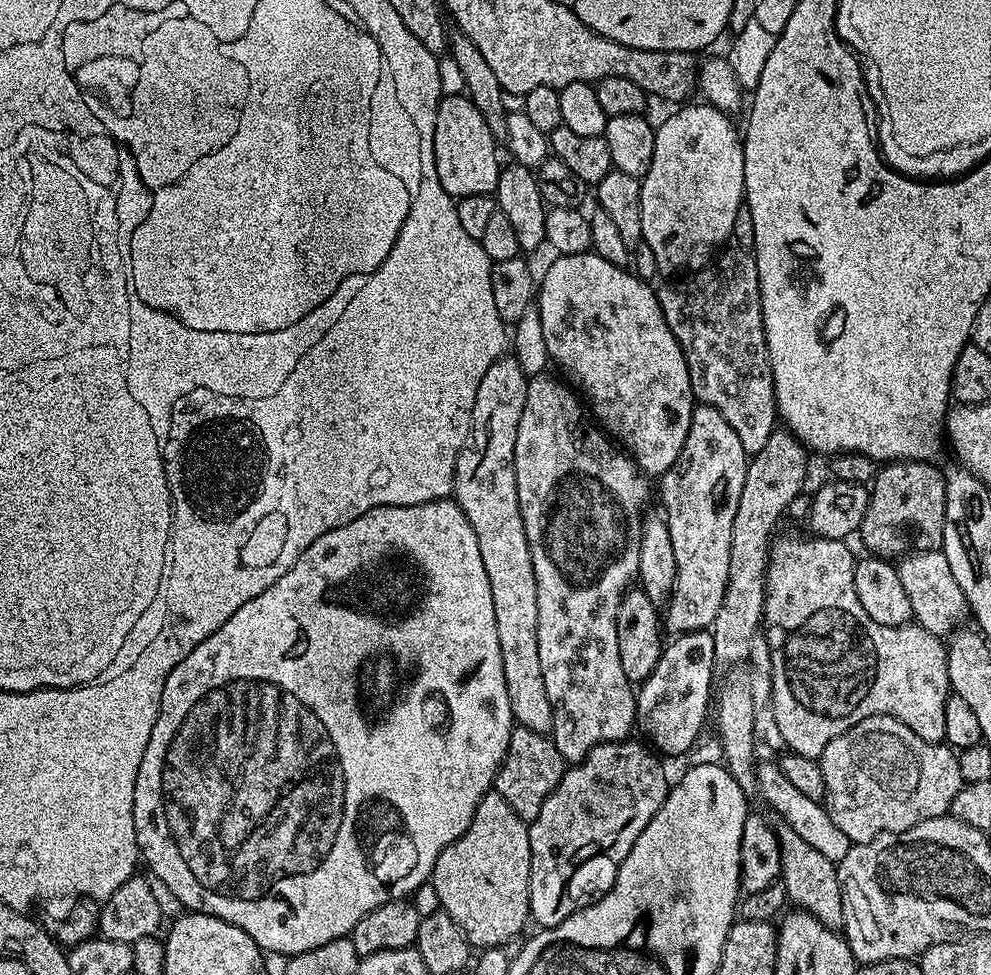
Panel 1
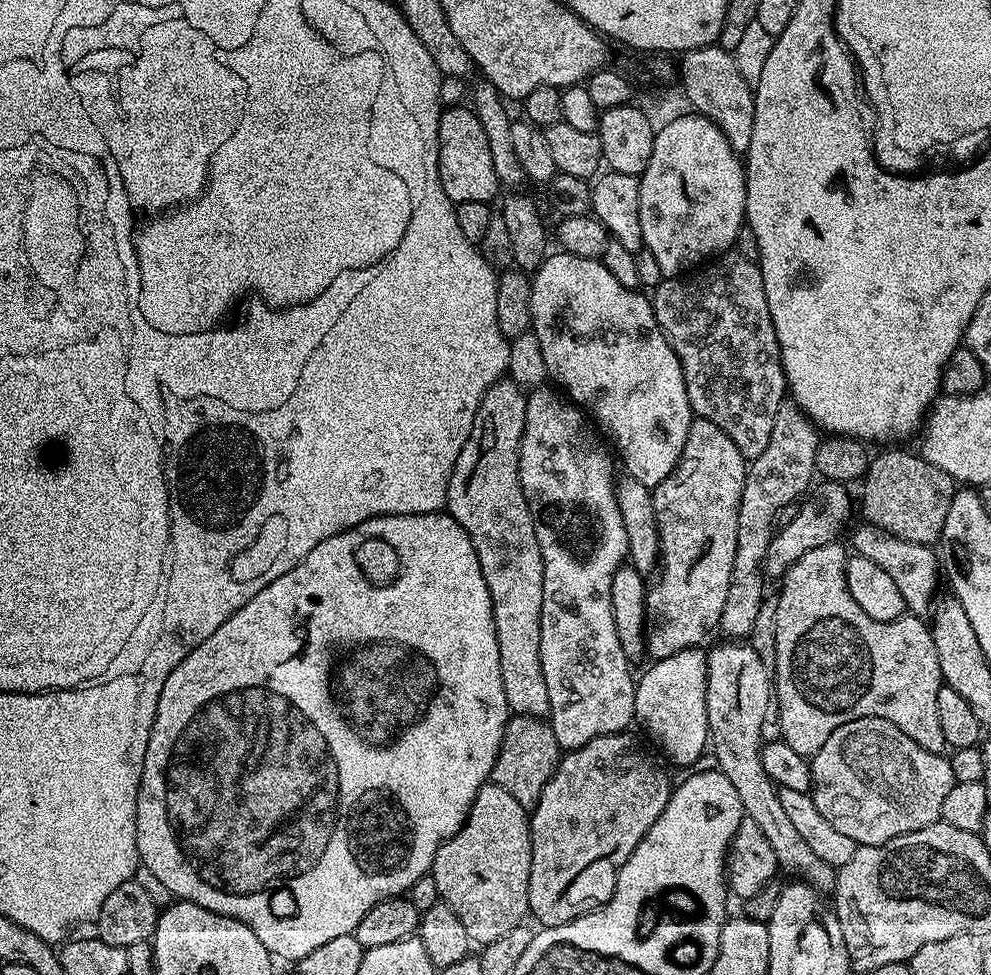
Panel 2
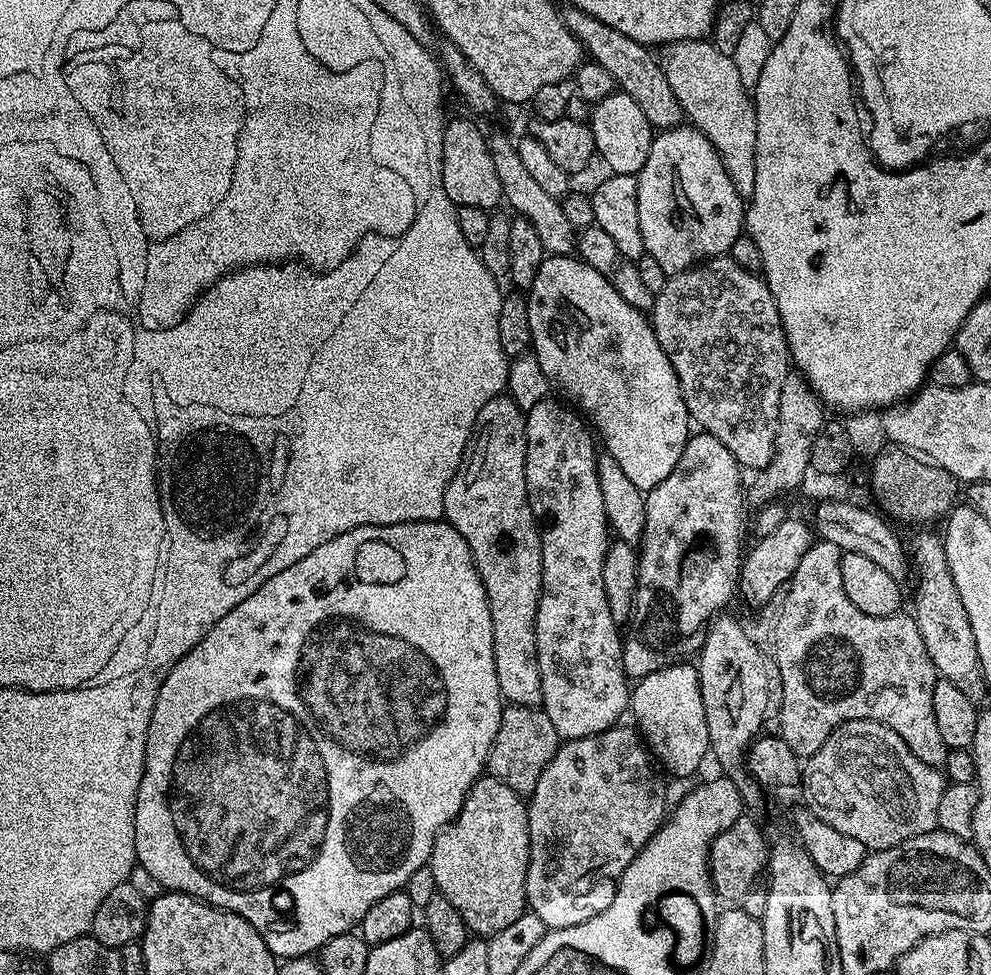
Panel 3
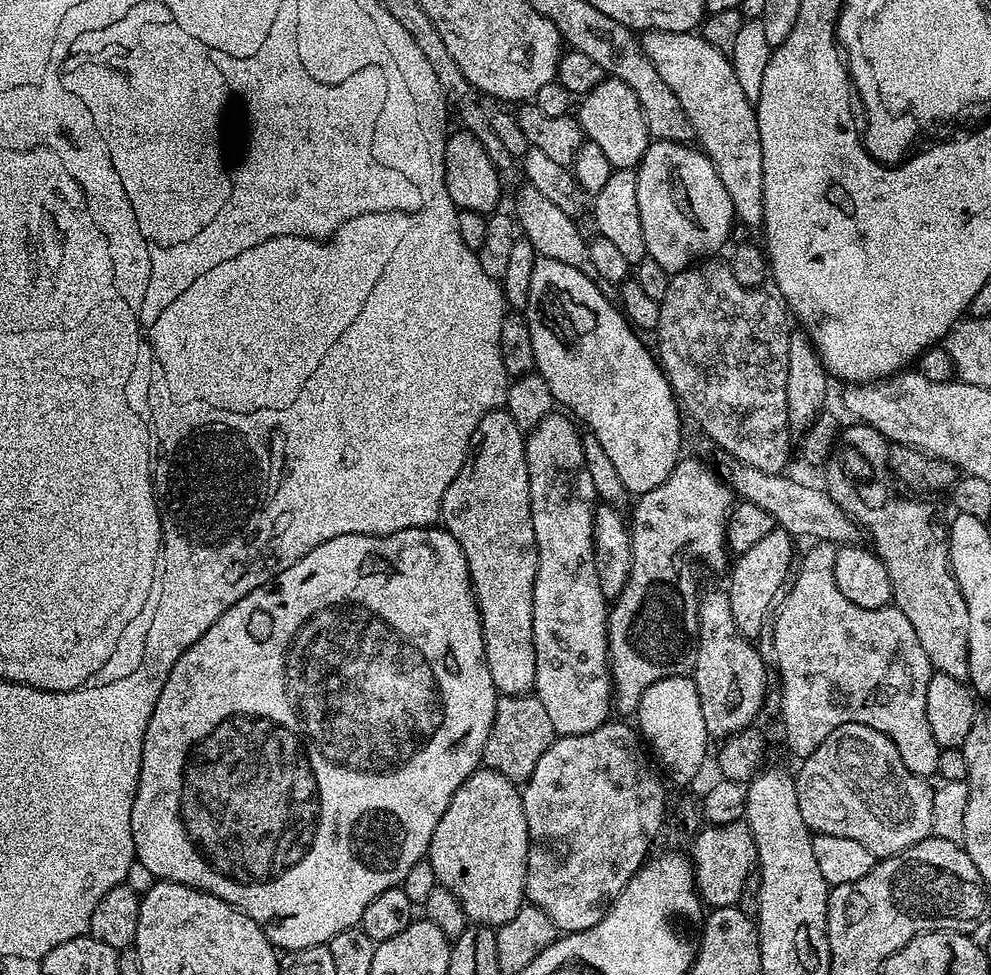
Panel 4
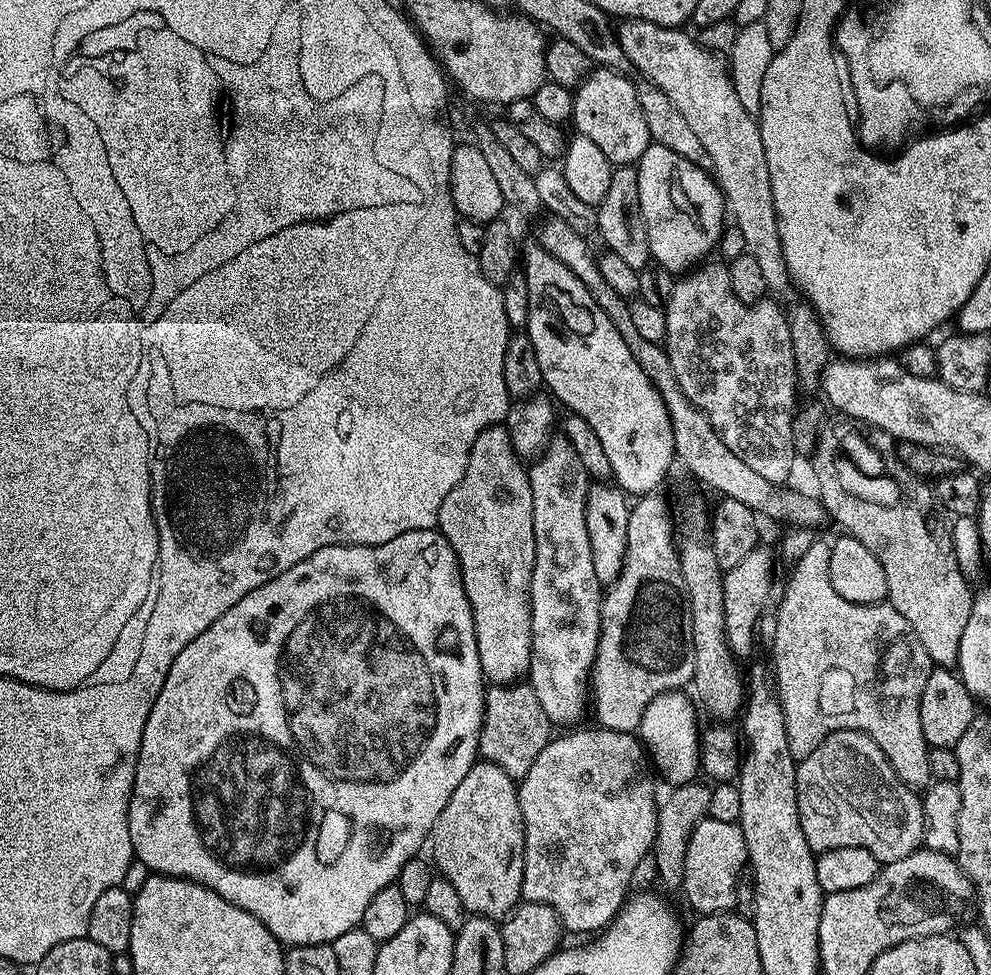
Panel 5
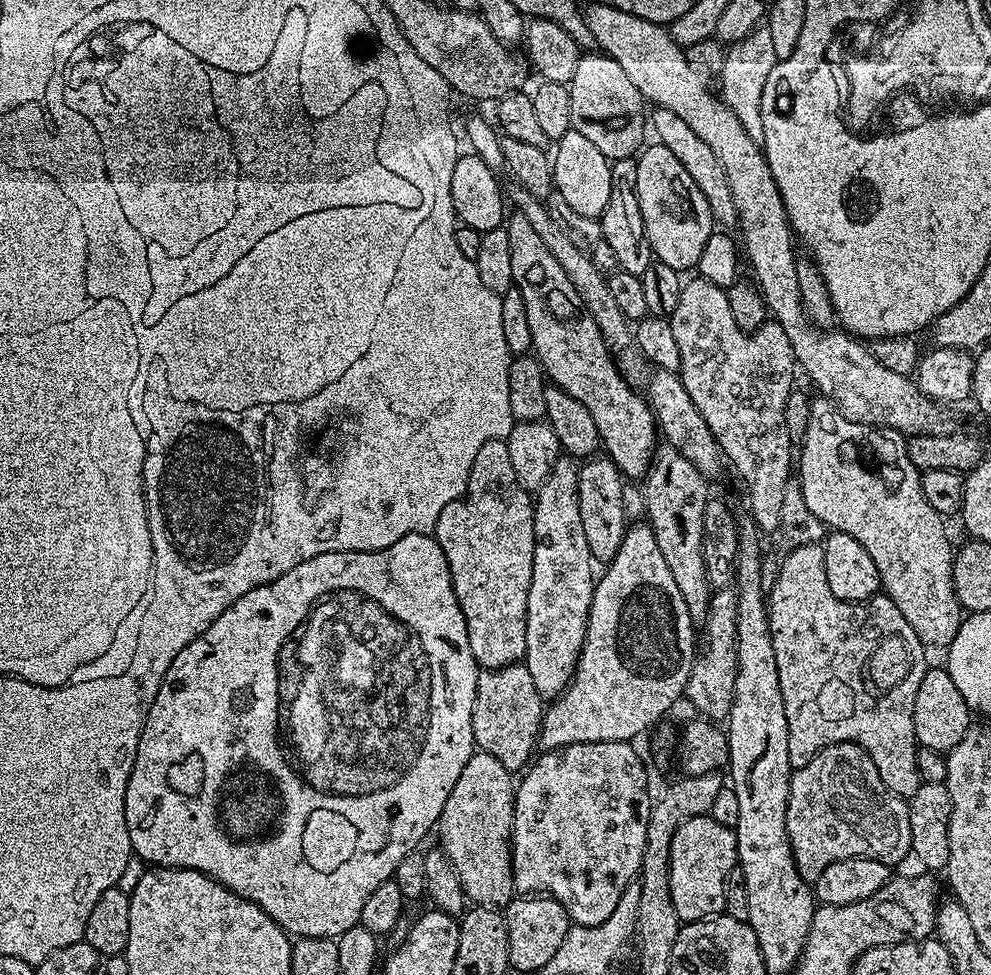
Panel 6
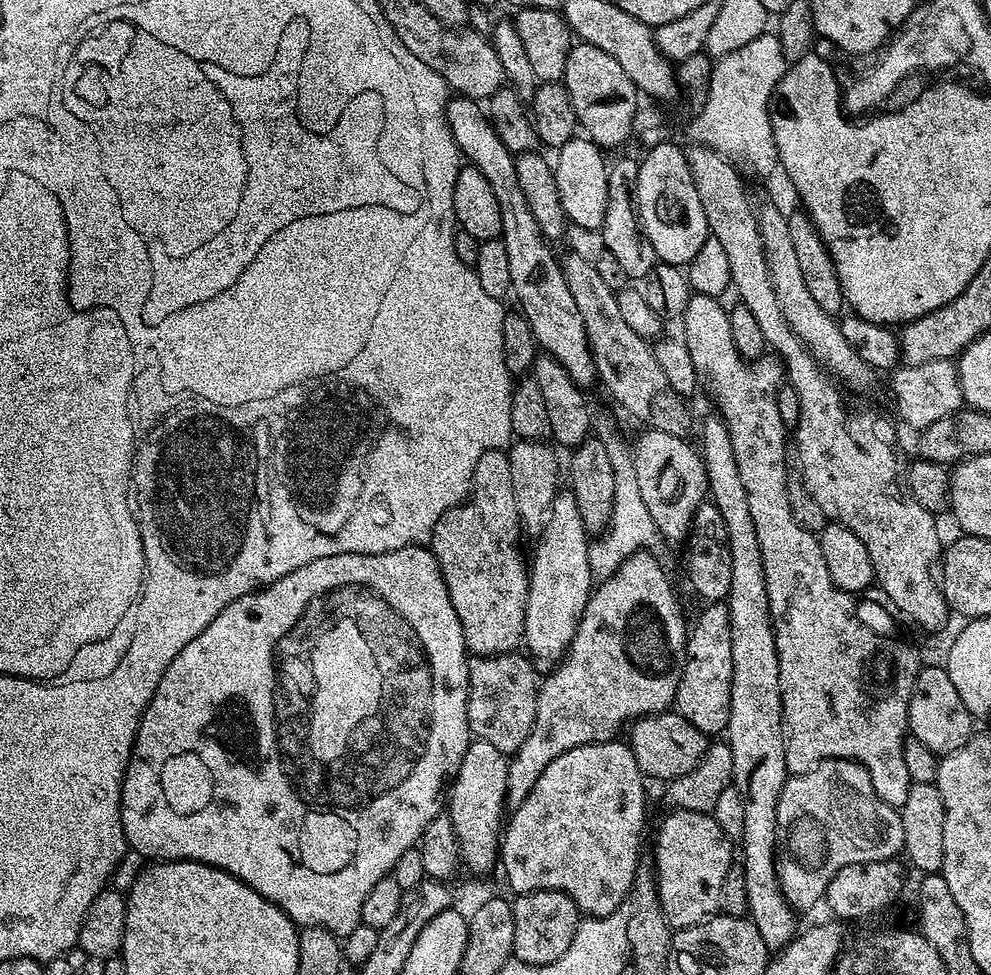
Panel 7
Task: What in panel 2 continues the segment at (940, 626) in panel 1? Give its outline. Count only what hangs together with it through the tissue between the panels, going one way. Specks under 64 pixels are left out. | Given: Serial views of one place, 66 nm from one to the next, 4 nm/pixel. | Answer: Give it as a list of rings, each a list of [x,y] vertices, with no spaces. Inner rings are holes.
[[[860,522],[852,532],[851,551],[862,558],[870,558],[870,562],[878,562],[878,566],[890,574],[890,579],[898,585],[902,594],[905,609],[911,615],[921,618],[929,615],[932,595],[936,592],[936,572],[938,576],[938,556],[932,553],[933,549],[929,545],[899,540],[874,524]]]

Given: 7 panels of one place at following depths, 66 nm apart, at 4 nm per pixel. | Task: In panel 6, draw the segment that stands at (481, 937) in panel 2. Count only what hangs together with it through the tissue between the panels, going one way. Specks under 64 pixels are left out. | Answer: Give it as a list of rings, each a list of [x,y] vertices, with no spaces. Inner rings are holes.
[[[473,751],[470,762],[466,762],[462,766],[462,774],[458,774],[458,782],[454,782],[454,790],[450,790],[450,798],[446,798],[446,806],[442,806],[442,814],[440,815],[440,823],[438,825],[438,833],[440,832],[439,847],[443,848],[444,853],[450,858],[450,862],[454,866],[454,870],[458,874],[458,878],[464,887],[465,897],[473,905],[476,906],[504,906],[508,901],[513,899],[514,889],[512,887],[512,827],[514,826],[514,802],[516,801],[516,784],[514,783],[513,773],[506,770],[506,766],[502,766],[502,762],[498,762],[498,758],[494,758],[494,754],[486,754],[485,752]]]

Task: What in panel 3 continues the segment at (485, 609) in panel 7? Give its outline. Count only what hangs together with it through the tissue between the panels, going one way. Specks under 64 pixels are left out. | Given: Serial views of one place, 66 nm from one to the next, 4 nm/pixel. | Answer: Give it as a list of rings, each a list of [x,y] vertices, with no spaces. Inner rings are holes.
[[[507,394],[490,398],[490,402],[486,402],[482,410],[478,410],[478,418],[472,427],[472,437],[468,440],[468,449],[464,451],[464,457],[454,478],[446,486],[443,519],[452,524],[454,530],[458,530],[458,534],[462,534],[462,538],[470,546],[472,560],[486,590],[494,638],[494,670],[498,670],[501,697],[508,704],[538,708],[544,702],[536,649],[536,611],[542,590],[542,550],[540,529],[528,504],[524,477],[525,415],[525,409],[517,406]]]

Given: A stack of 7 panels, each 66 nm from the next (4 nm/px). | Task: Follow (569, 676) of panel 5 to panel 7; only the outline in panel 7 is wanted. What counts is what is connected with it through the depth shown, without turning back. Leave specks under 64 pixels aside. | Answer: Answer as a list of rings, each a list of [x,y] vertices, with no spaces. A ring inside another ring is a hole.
[[[557,491],[548,521],[537,540],[540,541],[536,544],[536,554],[530,562],[528,601],[524,603],[522,644],[525,649],[528,647],[527,655],[537,665],[555,666],[568,653],[594,587],[588,557],[590,534],[584,528],[582,514],[578,514],[578,502],[574,502],[571,491]]]

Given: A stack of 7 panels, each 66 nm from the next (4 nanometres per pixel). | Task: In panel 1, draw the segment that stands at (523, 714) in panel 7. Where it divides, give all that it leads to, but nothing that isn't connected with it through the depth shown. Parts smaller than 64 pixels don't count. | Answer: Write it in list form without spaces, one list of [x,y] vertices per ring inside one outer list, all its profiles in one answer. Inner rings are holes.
[[[513,727],[508,743],[508,753],[500,763],[500,770],[496,773],[494,790],[510,802],[514,814],[525,822],[530,822],[542,808],[542,802],[555,788],[560,785],[564,777],[566,761],[562,754],[558,754],[558,746],[543,732],[535,732],[529,728]]]

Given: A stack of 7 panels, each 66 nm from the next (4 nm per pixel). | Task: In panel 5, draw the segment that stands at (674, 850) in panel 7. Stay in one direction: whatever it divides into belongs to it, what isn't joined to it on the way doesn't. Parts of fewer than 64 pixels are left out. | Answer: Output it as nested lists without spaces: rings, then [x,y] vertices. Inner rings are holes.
[[[705,818],[694,826],[684,855],[682,889],[690,907],[700,916],[730,912],[736,906],[736,883],[748,864],[746,838],[737,822]]]

